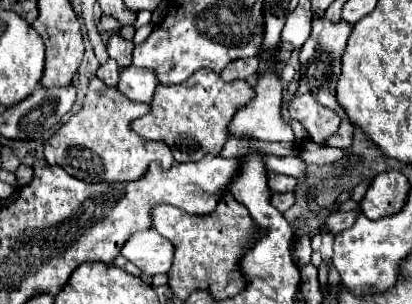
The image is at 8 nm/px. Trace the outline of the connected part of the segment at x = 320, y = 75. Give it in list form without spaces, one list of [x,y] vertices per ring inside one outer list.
[[[319,17],[319,19],[313,19],[313,29],[311,29],[311,37],[305,41],[305,45],[301,47],[299,51],[299,61],[301,61],[301,83],[305,85],[305,91],[321,91],[321,103],[325,107],[333,107],[333,111],[341,117],[341,123],[339,123],[339,133],[331,135],[327,139],[327,145],[329,147],[351,147],[351,141],[353,141],[353,123],[349,121],[347,113],[343,111],[343,107],[337,103],[335,99],[335,87],[337,87],[337,79],[341,75],[341,55],[345,51],[345,45],[347,45],[347,39],[349,39],[349,33],[351,33],[353,25],[345,23],[345,21],[339,21],[339,23],[333,23],[325,17]]]

